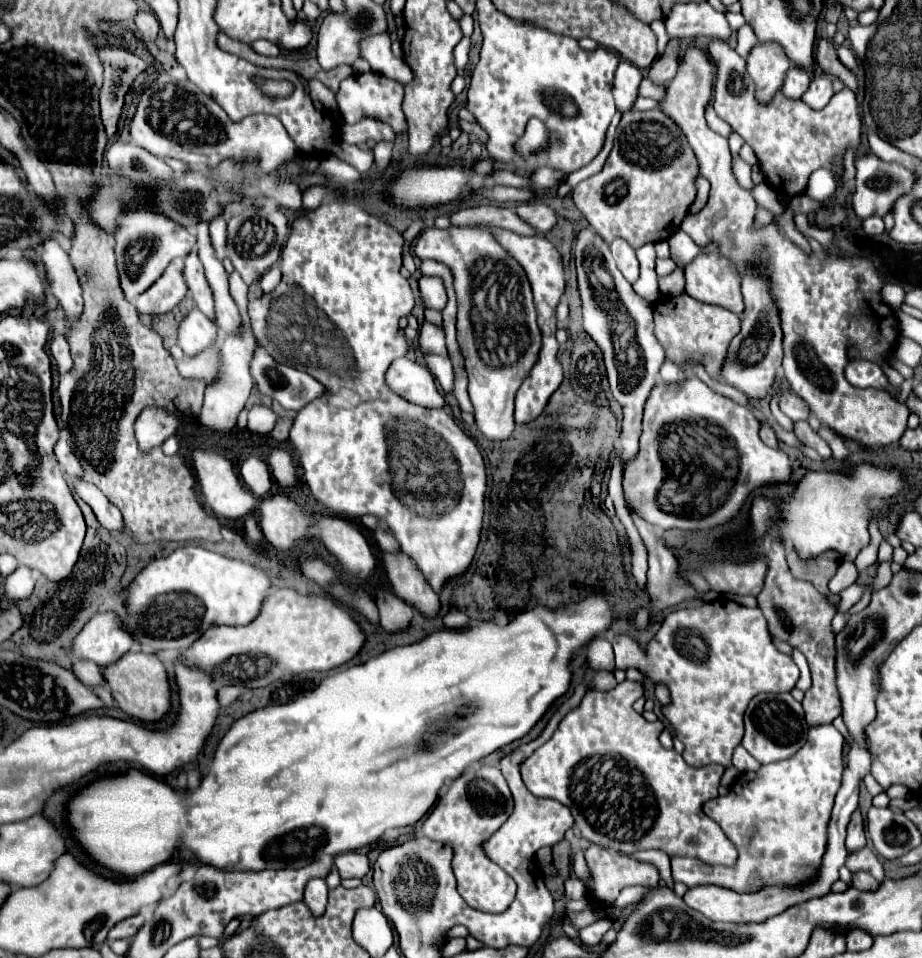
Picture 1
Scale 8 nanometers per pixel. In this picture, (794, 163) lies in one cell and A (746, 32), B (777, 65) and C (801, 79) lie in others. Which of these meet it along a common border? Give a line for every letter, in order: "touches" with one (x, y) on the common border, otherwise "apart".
A: touches (739, 54)
B: touches (754, 87)
C: touches (788, 97)

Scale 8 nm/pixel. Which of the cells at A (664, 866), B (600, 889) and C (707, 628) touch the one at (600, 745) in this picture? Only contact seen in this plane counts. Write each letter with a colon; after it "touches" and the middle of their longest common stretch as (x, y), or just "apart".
A: touches (653, 848)
B: touches (605, 847)
C: touches (701, 765)

